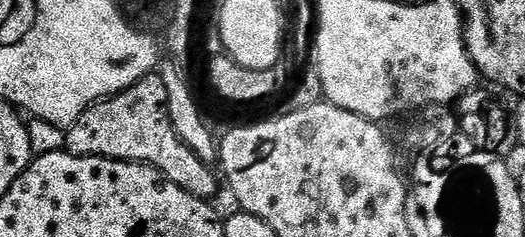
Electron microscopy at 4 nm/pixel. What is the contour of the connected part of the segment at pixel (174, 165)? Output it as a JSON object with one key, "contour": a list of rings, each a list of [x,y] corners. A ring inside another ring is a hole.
{"contour":[[[153,71],[121,93],[91,105],[63,137],[63,148],[76,157],[134,161],[158,170],[163,177],[178,183],[178,187],[195,197],[212,199],[216,193],[217,170],[209,162],[198,159],[174,131],[168,114],[168,92],[159,72]]]}

